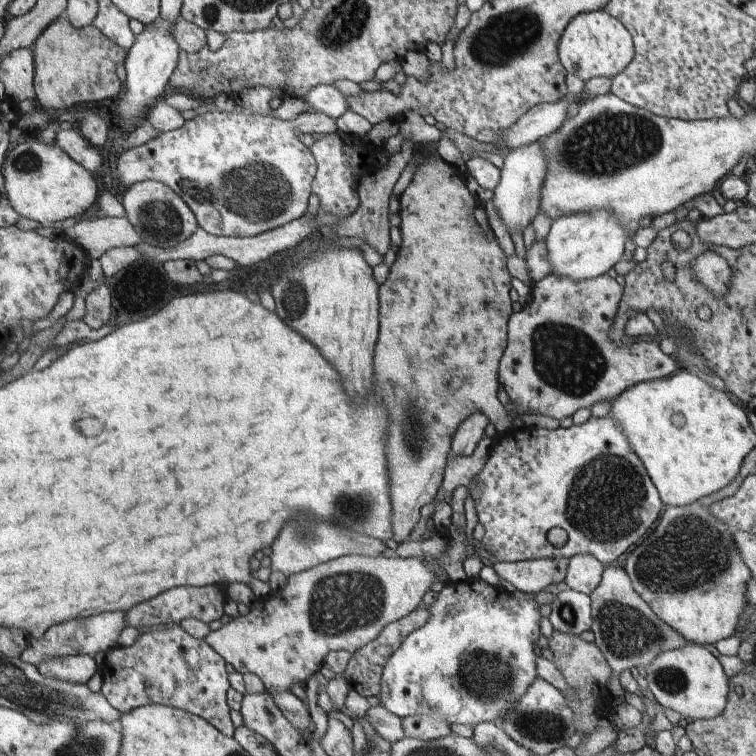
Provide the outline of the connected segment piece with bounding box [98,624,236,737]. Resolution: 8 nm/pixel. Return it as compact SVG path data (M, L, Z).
M168 624L168 626L162 626L161 629L157 630L154 629L151 632L146 634L141 634L138 636L138 640L132 645L127 647L122 647L122 652L124 652L124 658L122 658L122 662L110 662L107 661L107 654L115 649L120 649L119 647L115 647L109 649L106 652L106 656L104 656L105 664L102 664L102 667L98 668L100 675L102 675L102 679L104 679L104 685L102 686L101 693L103 694L104 698L108 700L108 703L111 704L112 707L115 707L120 713L124 714L126 712L130 712L133 709L139 709L142 706L154 704L162 704L162 706L172 706L172 708L178 708L184 711L187 711L190 714L196 714L196 717L204 718L207 722L210 722L214 727L218 728L220 731L223 732L224 735L228 737L233 737L235 734L235 724L232 723L231 720L231 709L228 707L227 704L227 693L228 693L228 672L226 672L226 660L219 655L218 651L215 651L215 648L212 647L206 640L193 638L188 634L180 624Z

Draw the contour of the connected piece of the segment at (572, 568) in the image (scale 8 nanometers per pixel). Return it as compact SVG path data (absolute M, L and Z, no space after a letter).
M578 554L571 558L566 582L570 589L590 595L602 582L605 566L590 554Z

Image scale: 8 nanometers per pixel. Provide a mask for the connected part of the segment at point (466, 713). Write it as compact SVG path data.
M480 578L470 579L463 582L451 582L444 584L436 596L436 600L432 605L428 606L430 618L420 629L414 630L404 644L392 654L382 672L380 680L380 704L385 707L392 714L396 714L399 718L404 719L409 715L427 714L432 718L446 718L448 722L456 725L476 726L484 722L492 722L497 725L502 724L504 714L508 714L514 708L516 702L520 700L528 692L528 689L539 680L538 670L536 669L536 650L534 650L534 642L540 634L540 614L538 614L538 606L536 606L536 598L534 595L530 599L517 598L511 594L502 585L496 586L484 582Z

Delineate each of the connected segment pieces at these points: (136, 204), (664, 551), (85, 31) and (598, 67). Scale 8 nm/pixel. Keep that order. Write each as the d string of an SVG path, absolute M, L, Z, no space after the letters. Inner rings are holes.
M154 180L136 182L136 185L130 186L124 192L121 204L124 206L127 220L142 236L142 241L161 248L172 248L191 238L199 229L198 220L191 208L171 187L162 182Z
M700 503L668 506L663 518L660 518L660 522L653 528L652 534L644 542L640 542L640 546L636 546L636 550L632 550L632 554L628 554L626 558L625 572L634 590L640 594L640 598L646 604L650 604L650 608L662 622L666 622L667 626L684 636L688 643L715 644L736 634L742 610L747 603L747 584L752 578L754 579L754 576L750 568L744 564L744 560L740 558L732 536L734 531L732 526L716 518Z
M61 16L56 18L40 34L32 48L35 51L36 58L35 99L42 108L62 110L62 108L70 108L70 106L82 104L82 102L116 100L116 96L122 94L122 82L116 74L116 66L125 64L128 49L124 50L118 43L112 42L98 27L93 25L82 28L74 27L70 20Z
M605 9L580 14L567 26L559 42L559 62L568 74L577 76L584 83L594 77L613 78L623 73L634 59L634 38L624 24Z

